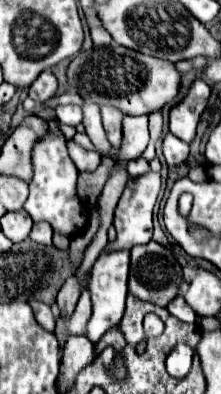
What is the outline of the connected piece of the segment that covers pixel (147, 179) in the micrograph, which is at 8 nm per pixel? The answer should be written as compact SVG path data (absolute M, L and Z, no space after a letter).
M146 172L136 178L128 178L126 188L120 196L120 202L114 212L114 228L118 232L118 238L114 242L109 242L104 248L105 252L112 250L130 250L132 246L146 244L152 238L152 212L154 204L160 192L160 174L158 172Z

